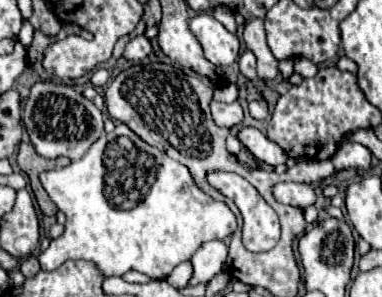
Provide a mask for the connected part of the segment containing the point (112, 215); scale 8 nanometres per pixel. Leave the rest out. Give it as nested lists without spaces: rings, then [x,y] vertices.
[[[117,124],[111,134],[103,134],[81,160],[71,162],[61,170],[43,172],[41,184],[55,206],[67,216],[63,236],[51,240],[51,246],[39,254],[41,270],[47,272],[59,268],[67,260],[87,260],[97,266],[103,278],[123,276],[125,272],[135,270],[151,280],[163,280],[177,264],[189,260],[203,242],[213,240],[213,230],[215,240],[225,240],[237,228],[235,214],[223,202],[215,202],[203,194],[193,184],[189,170],[183,164],[145,144],[123,124]]]

